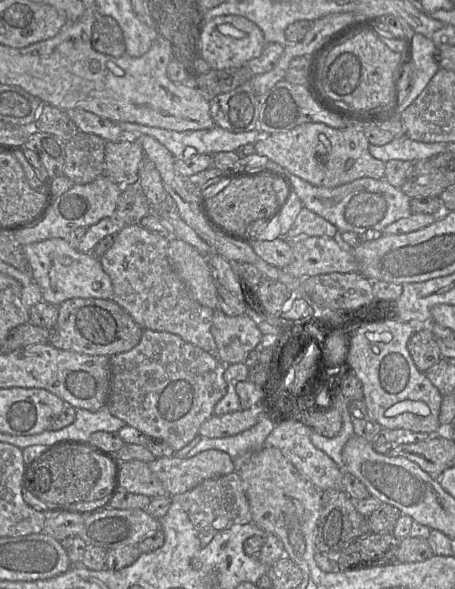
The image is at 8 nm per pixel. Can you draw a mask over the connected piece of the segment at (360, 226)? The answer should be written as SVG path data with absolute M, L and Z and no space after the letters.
M271 160L266 166L275 171L285 171L284 173L294 187L294 192L302 201L303 207L335 225L339 232L350 231L362 236L377 235L390 224L411 215L411 198L400 188L392 186L385 178L363 177L337 187L326 188L310 184Z

